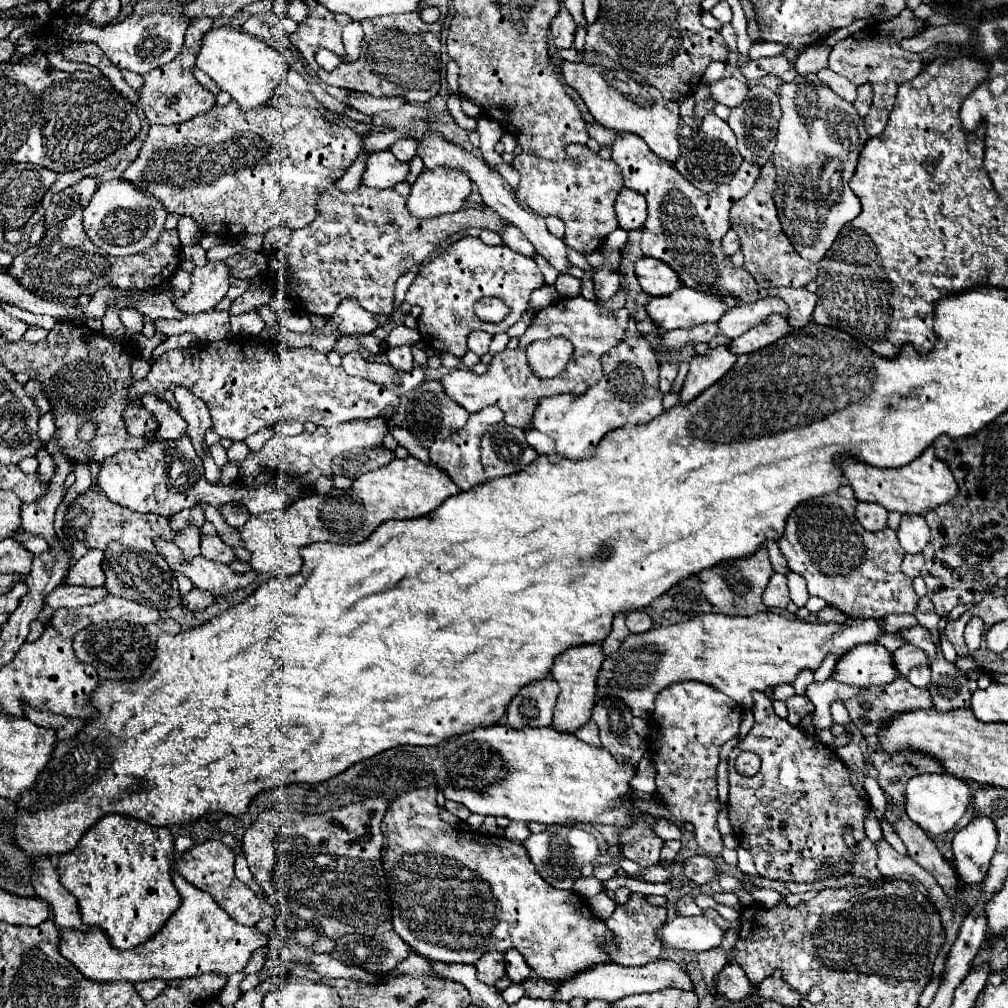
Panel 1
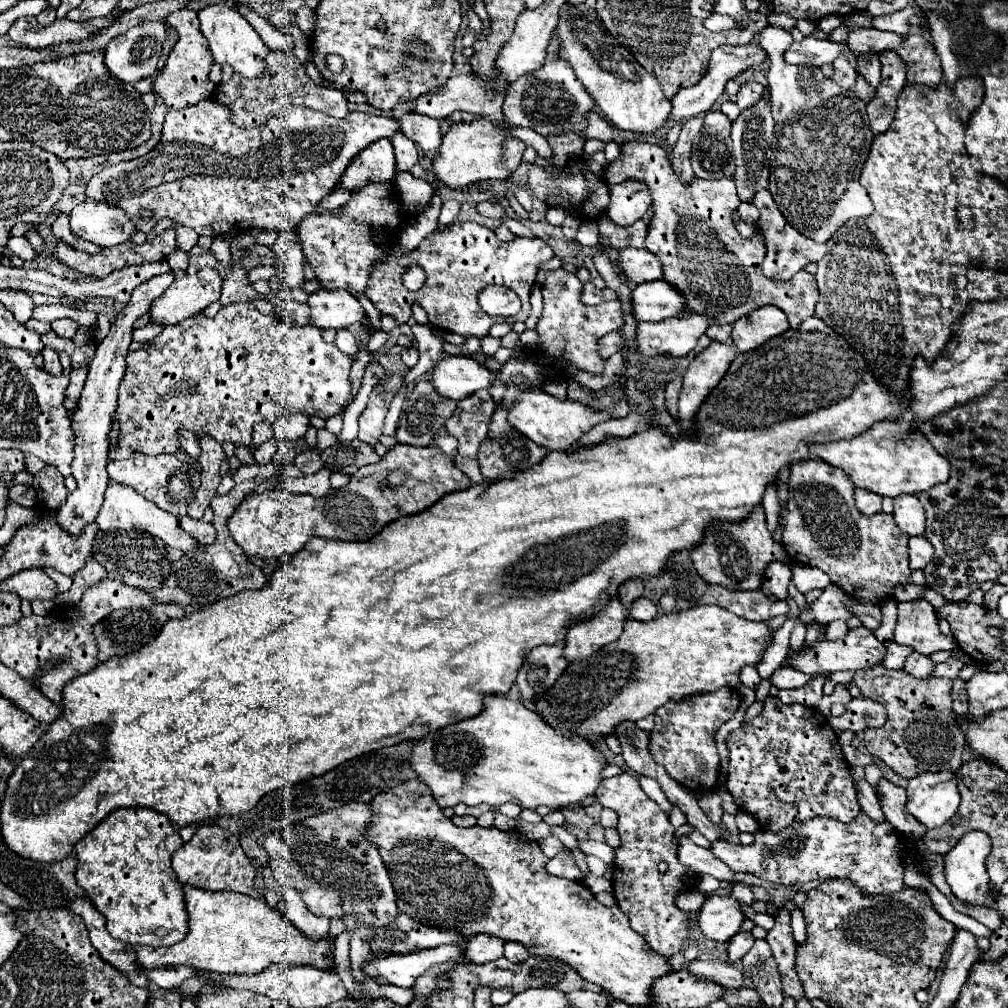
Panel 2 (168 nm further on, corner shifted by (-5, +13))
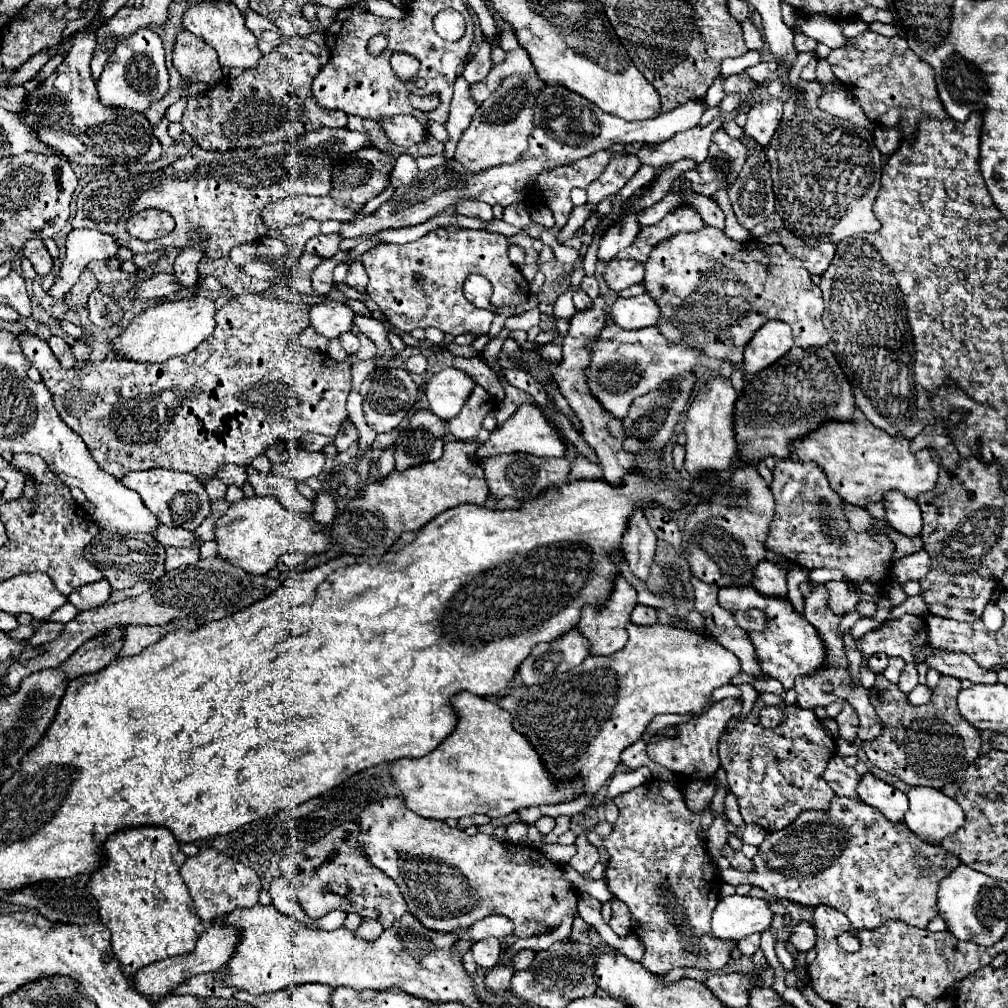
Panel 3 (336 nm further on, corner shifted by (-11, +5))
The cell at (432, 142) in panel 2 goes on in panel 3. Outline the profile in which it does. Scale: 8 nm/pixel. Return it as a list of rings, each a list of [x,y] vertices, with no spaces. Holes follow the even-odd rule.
[[[390,116],[378,120],[380,128],[396,146],[414,146],[420,144],[426,136],[422,124],[414,116]]]

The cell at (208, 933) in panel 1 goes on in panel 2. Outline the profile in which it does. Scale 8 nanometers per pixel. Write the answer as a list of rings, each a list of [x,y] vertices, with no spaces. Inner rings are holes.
[[[190,884],[184,886],[188,890],[188,934],[184,940],[172,946],[162,946],[162,948],[146,948],[146,946],[136,946],[134,950],[138,952],[138,964],[142,968],[160,968],[160,966],[190,966],[194,970],[204,970],[204,972],[228,972],[228,974],[258,974],[266,970],[274,962],[282,964],[306,964],[306,966],[316,966],[322,970],[334,968],[332,952],[334,948],[324,942],[312,942],[308,940],[286,916],[280,912],[272,910],[264,900],[258,900],[256,896],[246,896],[246,894],[236,894],[236,892],[210,892],[210,890],[200,890]]]

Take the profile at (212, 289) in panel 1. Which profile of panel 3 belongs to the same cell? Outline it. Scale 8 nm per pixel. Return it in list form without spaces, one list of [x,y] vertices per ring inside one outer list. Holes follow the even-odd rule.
[[[200,294],[166,304],[156,304],[138,314],[130,322],[130,326],[124,328],[124,332],[110,342],[110,350],[122,360],[136,360],[150,364],[168,360],[172,356],[188,354],[214,332],[214,314],[216,314],[214,300]]]

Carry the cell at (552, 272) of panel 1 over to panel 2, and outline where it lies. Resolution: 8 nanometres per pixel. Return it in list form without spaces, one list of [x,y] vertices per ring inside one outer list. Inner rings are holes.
[[[508,218],[504,220],[504,224],[514,232],[514,236],[528,236],[528,238],[538,238],[530,228],[526,228],[520,220],[514,220],[514,218]]]

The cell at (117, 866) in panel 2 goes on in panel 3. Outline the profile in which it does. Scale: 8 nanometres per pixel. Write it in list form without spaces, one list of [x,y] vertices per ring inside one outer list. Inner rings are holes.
[[[128,828],[108,838],[104,846],[104,864],[100,866],[100,870],[90,874],[88,890],[100,904],[100,920],[112,932],[110,948],[114,958],[120,962],[124,976],[132,976],[136,970],[170,956],[186,956],[188,952],[192,952],[196,940],[206,930],[202,920],[196,916],[188,886],[180,876],[180,866],[184,864],[184,860],[186,856],[180,852],[178,842],[168,828]]]

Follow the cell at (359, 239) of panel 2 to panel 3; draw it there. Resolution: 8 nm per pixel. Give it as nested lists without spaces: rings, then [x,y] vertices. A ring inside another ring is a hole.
[[[354,262],[348,270],[348,276],[346,276],[346,284],[356,288],[356,290],[366,290],[366,284],[368,284],[368,276],[366,276],[366,270],[362,266],[362,262]]]

